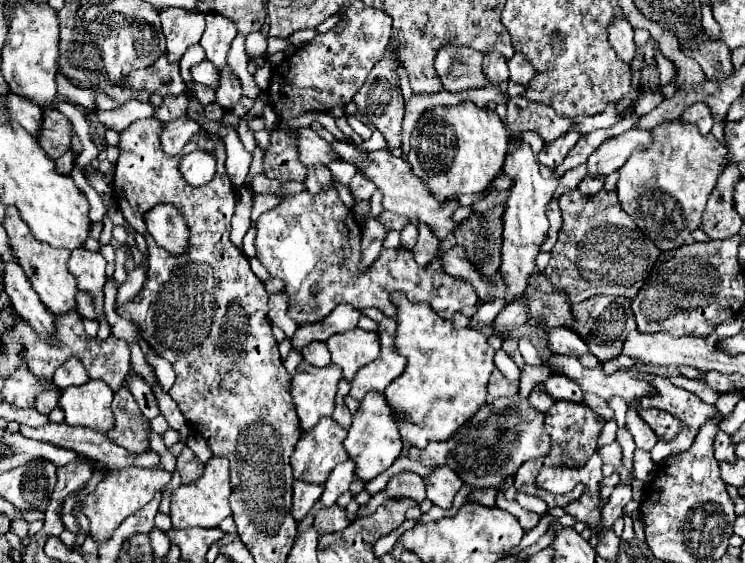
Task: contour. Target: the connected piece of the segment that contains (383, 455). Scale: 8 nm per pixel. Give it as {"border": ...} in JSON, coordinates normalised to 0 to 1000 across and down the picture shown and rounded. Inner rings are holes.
{"border":[[[494,698],[494,705],[483,712],[481,730],[472,741],[472,758],[467,762],[467,776],[462,780],[462,794],[470,815],[475,815],[478,822],[478,847],[483,847],[489,858],[515,840],[534,815],[540,801],[540,780],[532,751],[534,751],[534,737],[515,709],[515,698]]]}

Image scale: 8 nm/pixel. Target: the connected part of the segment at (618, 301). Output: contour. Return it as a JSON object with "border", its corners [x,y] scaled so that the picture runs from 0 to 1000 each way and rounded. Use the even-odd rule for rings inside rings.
{"border":[[[811,524],[795,528],[795,531],[787,531],[776,542],[768,542],[768,556],[773,556],[773,577],[768,577],[768,588],[773,588],[787,606],[789,623],[805,645],[827,638],[835,627],[838,599],[854,584],[846,535],[840,528],[811,528]]]}

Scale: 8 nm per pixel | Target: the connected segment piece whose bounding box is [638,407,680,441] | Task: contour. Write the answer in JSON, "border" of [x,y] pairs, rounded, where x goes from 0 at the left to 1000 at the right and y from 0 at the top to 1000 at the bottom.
{"border":[[[856,723],[856,737],[881,769],[883,780],[899,783],[913,766],[913,748],[897,734],[889,734],[886,726],[859,726]]]}

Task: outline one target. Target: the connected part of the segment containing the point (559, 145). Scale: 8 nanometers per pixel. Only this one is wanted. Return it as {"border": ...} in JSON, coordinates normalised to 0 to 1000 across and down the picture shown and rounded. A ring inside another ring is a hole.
{"border":[[[762,229],[757,240],[752,240],[746,250],[741,250],[738,258],[730,258],[730,265],[722,275],[722,286],[728,293],[752,293],[760,279],[760,272],[773,258],[773,250],[779,247],[779,236],[773,229]]]}

